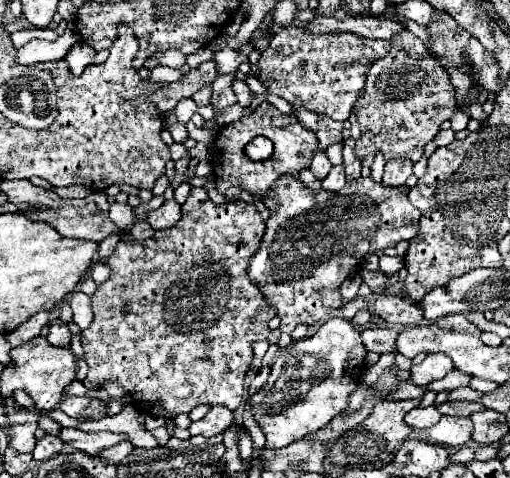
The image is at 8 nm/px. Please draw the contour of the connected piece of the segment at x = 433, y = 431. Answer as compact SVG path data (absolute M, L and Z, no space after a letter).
M442 416L440 422L426 430L430 442L444 444L444 446L458 446L470 440L472 434L472 422L470 418L458 418L458 416Z

